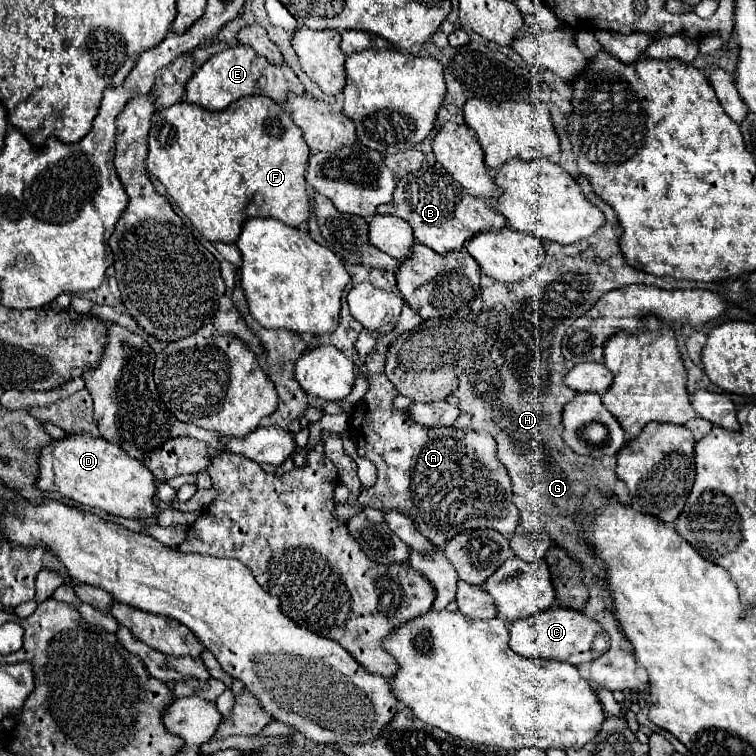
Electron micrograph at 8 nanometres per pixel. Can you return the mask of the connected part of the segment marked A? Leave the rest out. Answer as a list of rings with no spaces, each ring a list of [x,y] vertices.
[[[372,352],[366,360],[366,366],[368,366],[368,376],[370,376],[370,388],[368,392],[364,394],[364,398],[358,402],[358,406],[352,410],[352,416],[350,416],[350,430],[352,430],[352,436],[354,436],[354,442],[358,446],[358,454],[366,460],[370,460],[376,470],[378,470],[378,480],[376,484],[366,488],[364,486],[360,494],[358,494],[358,504],[360,506],[370,506],[370,508],[376,508],[380,512],[384,510],[398,510],[402,514],[406,514],[408,518],[412,518],[412,522],[416,524],[416,528],[420,530],[422,536],[426,536],[434,546],[438,548],[444,548],[456,534],[462,534],[466,530],[476,530],[476,528],[492,528],[492,530],[498,530],[500,534],[506,534],[506,536],[512,536],[516,526],[518,526],[518,508],[512,504],[512,490],[510,490],[510,478],[508,478],[508,472],[504,470],[504,466],[500,466],[498,458],[496,458],[496,442],[492,442],[490,434],[484,434],[484,432],[474,432],[474,430],[456,430],[456,428],[424,428],[424,426],[418,426],[414,424],[406,412],[402,410],[396,410],[392,406],[392,400],[398,396],[398,390],[394,388],[394,384],[386,378],[384,374],[384,354],[378,354],[378,352]]]

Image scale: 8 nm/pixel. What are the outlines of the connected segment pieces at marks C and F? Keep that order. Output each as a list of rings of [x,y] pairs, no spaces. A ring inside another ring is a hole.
[[[552,606],[530,618],[512,622],[510,624],[510,648],[518,656],[564,660],[564,662],[578,666],[582,662],[592,662],[600,658],[610,648],[610,638],[602,630],[602,626],[596,620],[588,618],[584,612],[568,610],[562,606]]]
[[[244,96],[220,112],[204,110],[202,106],[182,100],[152,116],[146,170],[166,186],[166,192],[178,208],[210,242],[236,242],[242,224],[254,216],[272,216],[288,226],[306,222],[310,210],[304,178],[306,164],[308,146],[302,130],[292,122],[290,114],[268,96]]]

